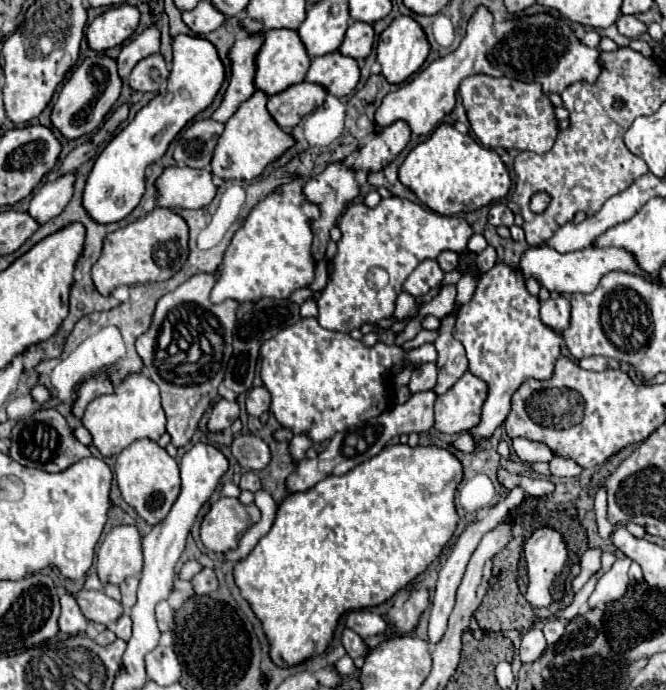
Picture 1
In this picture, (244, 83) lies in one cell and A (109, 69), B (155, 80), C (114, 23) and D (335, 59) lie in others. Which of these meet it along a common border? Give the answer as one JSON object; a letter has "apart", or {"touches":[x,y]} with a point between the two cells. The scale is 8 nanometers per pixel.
{"A":"apart","B":"apart","C":"apart","D":"apart"}

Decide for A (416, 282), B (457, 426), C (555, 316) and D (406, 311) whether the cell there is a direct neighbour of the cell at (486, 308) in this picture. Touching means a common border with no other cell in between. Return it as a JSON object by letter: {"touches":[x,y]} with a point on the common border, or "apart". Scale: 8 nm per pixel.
{"A":"apart","B":{"touches":[485,398]},"C":{"touches":[545,323]},"D":"apart"}

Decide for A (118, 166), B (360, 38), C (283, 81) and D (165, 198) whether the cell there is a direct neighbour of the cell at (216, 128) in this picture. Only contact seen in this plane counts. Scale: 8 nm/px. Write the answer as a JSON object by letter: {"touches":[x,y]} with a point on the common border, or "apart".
{"A":{"touches":[181,130]},"B":"apart","C":"apart","D":{"touches":[192,167]}}

